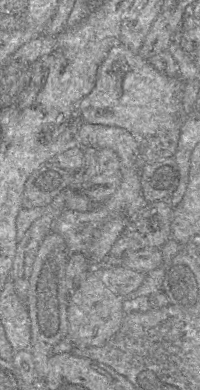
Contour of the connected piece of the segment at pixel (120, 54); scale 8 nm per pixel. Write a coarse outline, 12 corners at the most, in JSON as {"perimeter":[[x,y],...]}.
{"perimeter":[[119,43],[79,104],[83,122],[142,141],[178,121],[184,81]]}

